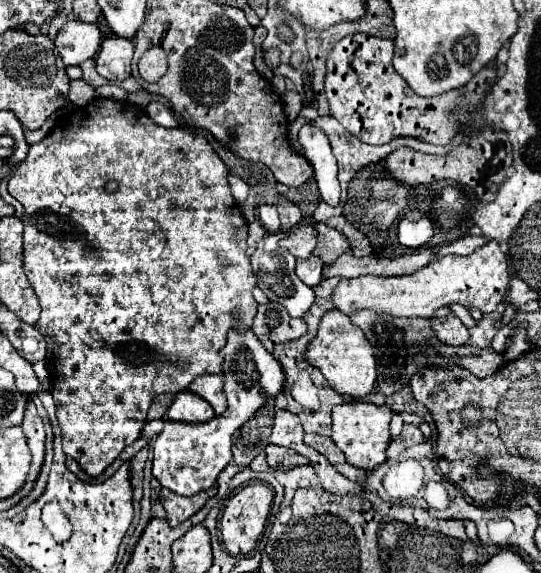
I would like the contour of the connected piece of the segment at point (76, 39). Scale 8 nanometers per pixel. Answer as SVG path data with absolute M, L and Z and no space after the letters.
M81 20L65 22L55 38L55 46L65 62L65 66L79 66L93 58L101 44L101 32L95 24Z

